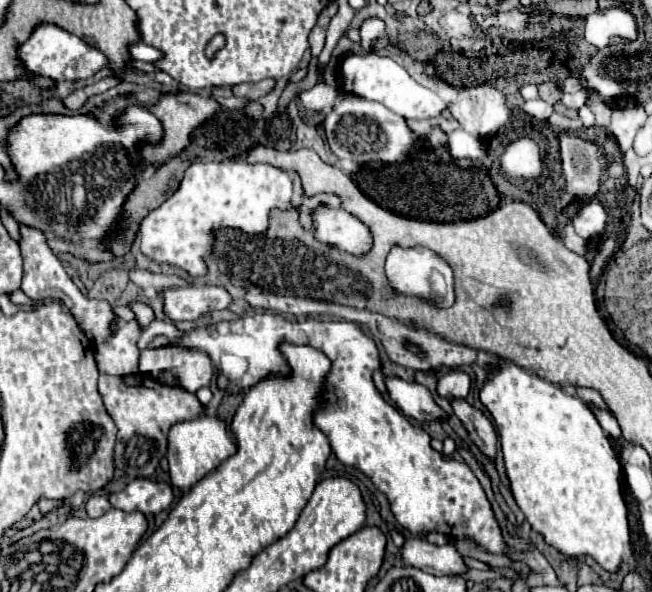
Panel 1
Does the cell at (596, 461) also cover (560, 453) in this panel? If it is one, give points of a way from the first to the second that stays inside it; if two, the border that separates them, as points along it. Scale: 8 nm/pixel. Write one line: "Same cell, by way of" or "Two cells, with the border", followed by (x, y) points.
Same cell, by way of (578, 454)

